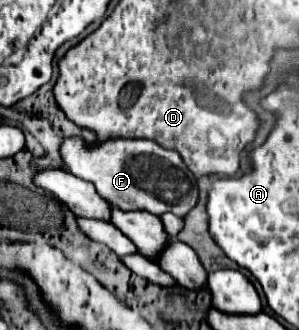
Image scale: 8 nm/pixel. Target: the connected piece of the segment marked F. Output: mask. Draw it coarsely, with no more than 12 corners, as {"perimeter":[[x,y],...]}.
{"perimeter":[[66,138],[68,172],[120,210],[198,204],[174,150],[118,138],[86,148]]}

